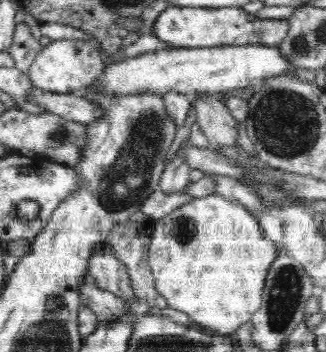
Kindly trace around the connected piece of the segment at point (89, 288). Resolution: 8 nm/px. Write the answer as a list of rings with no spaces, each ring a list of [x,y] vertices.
[[[88,274],[84,277],[85,283],[79,287],[81,305],[89,307],[98,318],[99,322],[109,324],[115,320],[123,319],[129,312],[130,303],[121,298],[95,287],[95,280]]]

